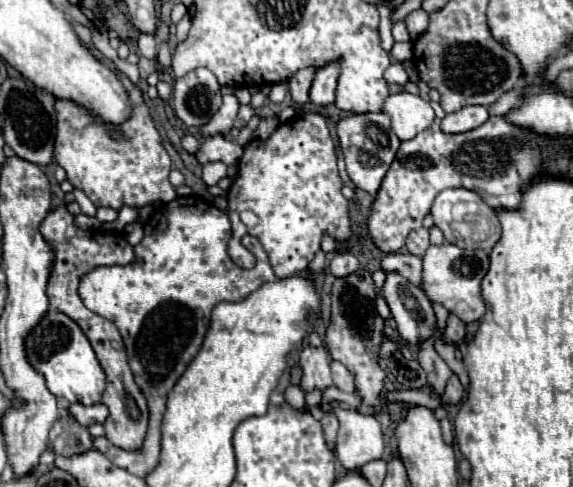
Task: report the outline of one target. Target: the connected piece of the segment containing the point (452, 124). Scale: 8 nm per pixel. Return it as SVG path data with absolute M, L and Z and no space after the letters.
M464 106L458 112L446 114L442 118L442 130L448 134L460 134L478 128L490 118L488 106Z

